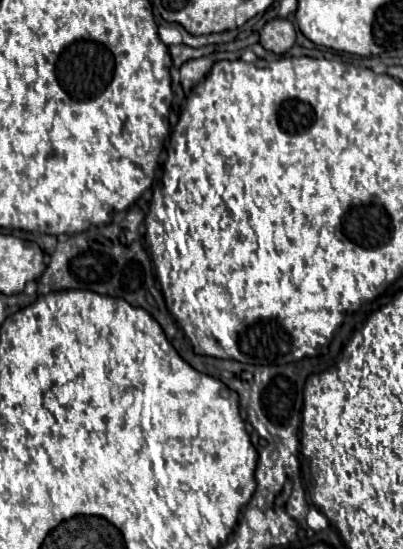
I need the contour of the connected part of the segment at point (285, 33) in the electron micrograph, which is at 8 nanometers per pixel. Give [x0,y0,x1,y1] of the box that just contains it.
[260,18,296,56]

